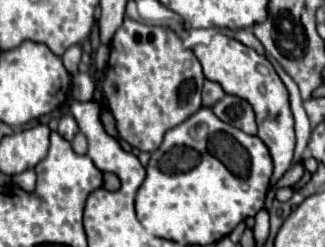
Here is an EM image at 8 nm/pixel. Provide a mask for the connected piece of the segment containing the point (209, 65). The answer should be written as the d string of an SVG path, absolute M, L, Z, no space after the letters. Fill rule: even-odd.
M215 33L211 43L207 45L195 45L193 53L203 67L205 79L219 83L227 95L237 95L241 99L247 99L253 105L257 115L257 125L259 125L257 135L267 145L273 159L273 175L271 175L271 187L273 187L283 177L283 173L291 167L293 149L295 149L293 115L289 109L289 93L285 85L281 83L273 65L263 55L259 55L255 49L245 47L237 39L227 37L223 33Z

